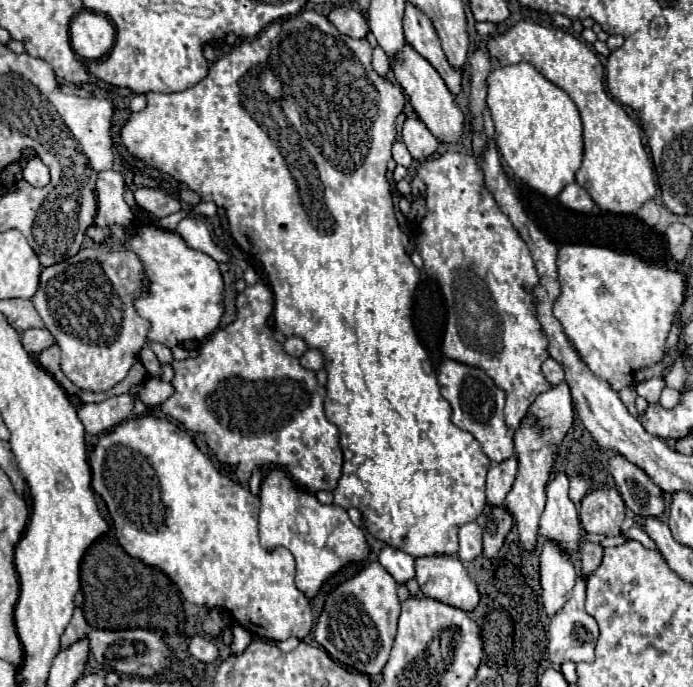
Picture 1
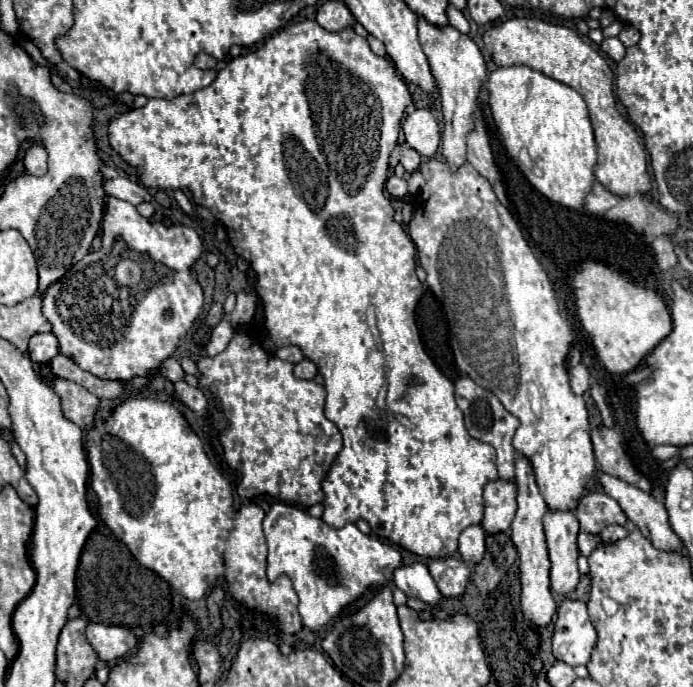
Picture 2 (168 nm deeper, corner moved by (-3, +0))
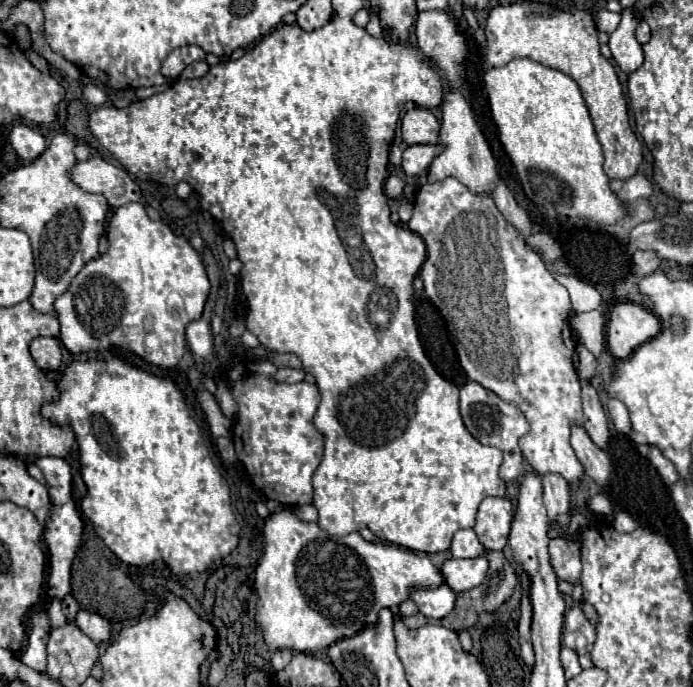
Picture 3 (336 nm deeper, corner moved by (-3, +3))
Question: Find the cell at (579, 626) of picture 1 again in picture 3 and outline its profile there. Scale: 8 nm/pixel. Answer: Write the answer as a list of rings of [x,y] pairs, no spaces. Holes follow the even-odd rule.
[[[575,605],[565,613],[563,625],[563,645],[575,649],[579,655],[589,653],[595,643],[595,627],[587,621],[581,607]]]

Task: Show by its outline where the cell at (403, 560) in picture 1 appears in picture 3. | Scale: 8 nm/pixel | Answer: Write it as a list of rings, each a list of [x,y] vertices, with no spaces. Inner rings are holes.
[[[443,585],[443,589],[431,589],[431,591],[415,591],[411,599],[417,603],[419,613],[431,619],[443,619],[453,611],[457,595]]]

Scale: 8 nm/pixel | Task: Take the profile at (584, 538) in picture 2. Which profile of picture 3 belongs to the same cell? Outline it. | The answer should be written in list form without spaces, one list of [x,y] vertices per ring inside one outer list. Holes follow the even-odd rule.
[[[551,539],[549,557],[551,557],[551,565],[559,581],[567,581],[571,585],[579,583],[581,561],[579,561],[579,541],[577,539]]]

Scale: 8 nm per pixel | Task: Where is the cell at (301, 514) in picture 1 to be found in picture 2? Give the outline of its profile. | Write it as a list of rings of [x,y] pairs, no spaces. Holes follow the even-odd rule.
[[[275,502],[271,506],[263,520],[263,534],[269,546],[267,578],[275,580],[277,576],[287,574],[293,580],[299,596],[299,614],[303,618],[303,626],[309,630],[323,630],[333,616],[337,616],[349,602],[357,600],[369,586],[385,586],[391,582],[391,572],[401,564],[401,554],[393,546],[363,534],[353,522],[343,528],[331,528],[321,518],[309,516],[307,510],[285,502]]]

